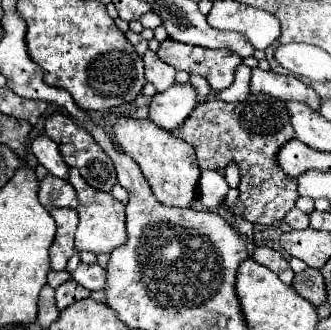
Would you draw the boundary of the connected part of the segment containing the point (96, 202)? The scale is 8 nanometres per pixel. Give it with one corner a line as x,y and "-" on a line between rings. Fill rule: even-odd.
77,168
69,170
69,182
77,190
77,198
79,198
79,206
77,206
79,226
77,226
77,232
75,232
75,248
99,254
99,252
111,252
113,248
125,244
125,240
127,240
127,232
125,232
125,204
121,204
119,200
115,200
107,192
91,188
81,178

